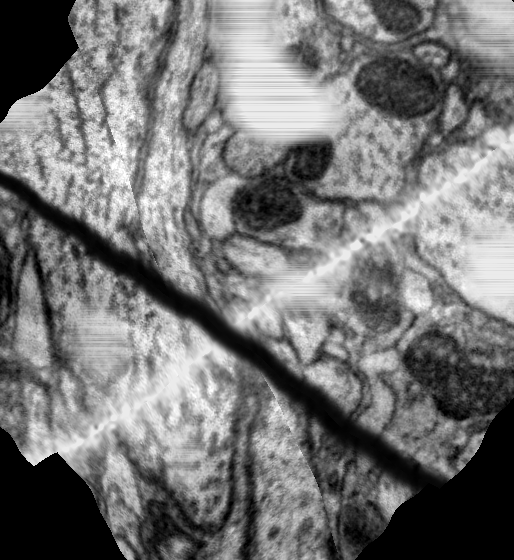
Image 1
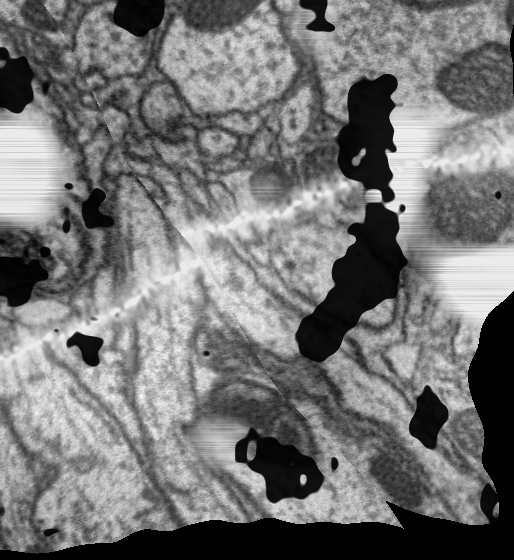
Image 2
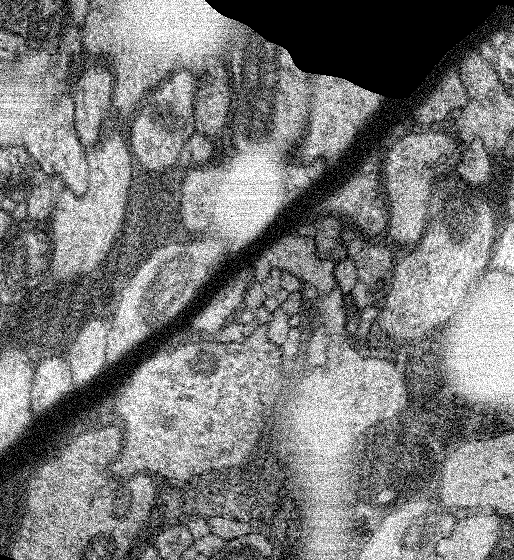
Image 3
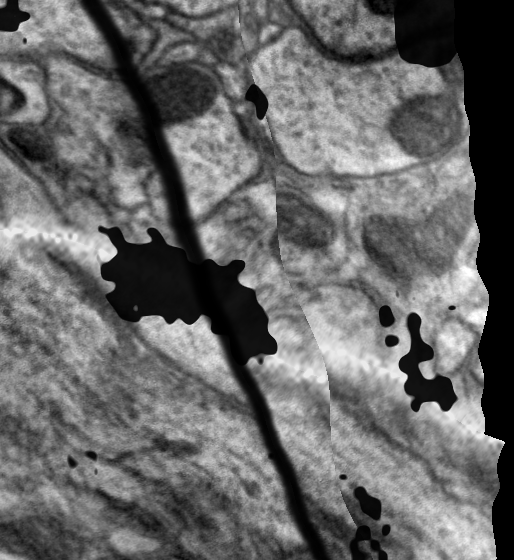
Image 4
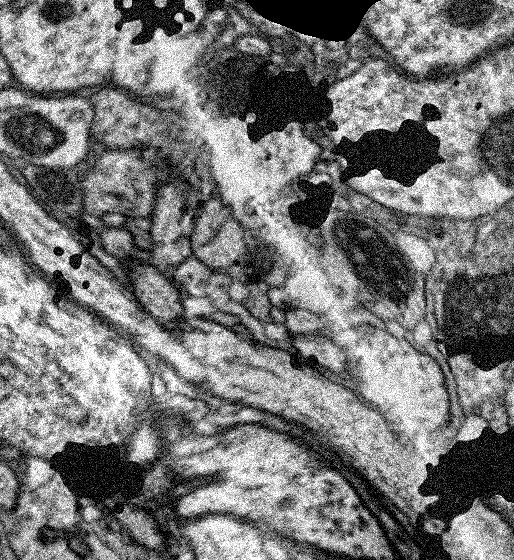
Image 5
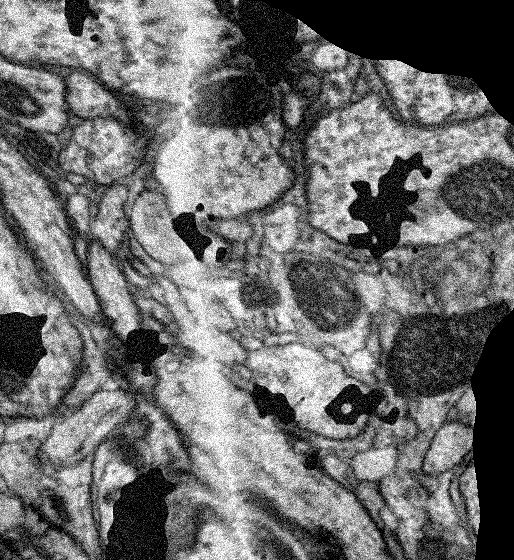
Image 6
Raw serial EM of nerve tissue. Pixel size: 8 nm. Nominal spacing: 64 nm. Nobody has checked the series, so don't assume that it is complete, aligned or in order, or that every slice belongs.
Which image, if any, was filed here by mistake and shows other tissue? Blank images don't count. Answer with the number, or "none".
3

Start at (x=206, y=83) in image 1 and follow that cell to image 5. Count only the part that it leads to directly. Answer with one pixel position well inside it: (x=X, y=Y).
(x=157, y=295)

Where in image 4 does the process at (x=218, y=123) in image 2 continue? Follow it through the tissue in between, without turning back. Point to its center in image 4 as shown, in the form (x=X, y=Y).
(x=234, y=212)

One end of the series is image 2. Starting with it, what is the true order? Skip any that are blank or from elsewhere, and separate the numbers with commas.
2, 6, 5, 4, 1

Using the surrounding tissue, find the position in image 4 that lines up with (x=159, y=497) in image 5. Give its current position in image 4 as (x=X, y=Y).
(x=138, y=453)

